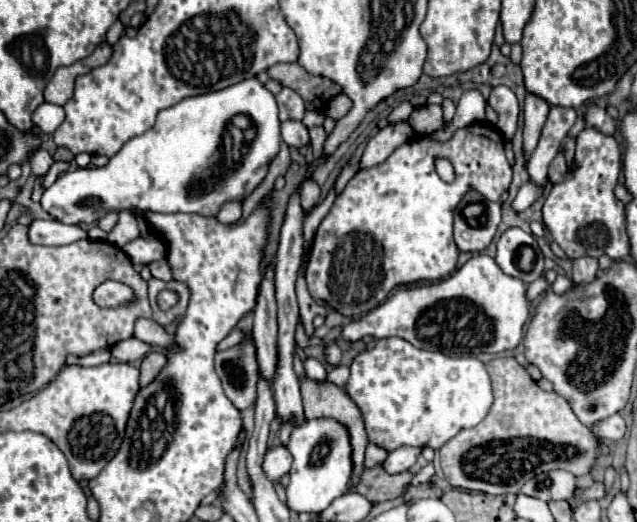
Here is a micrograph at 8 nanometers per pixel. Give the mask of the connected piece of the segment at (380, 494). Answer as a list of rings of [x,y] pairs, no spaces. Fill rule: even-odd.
[[[379,463],[361,475],[361,483],[355,487],[355,491],[367,497],[373,505],[377,505],[383,501],[393,501],[403,497],[413,477],[415,475],[411,471],[387,473],[383,469],[383,463]]]

